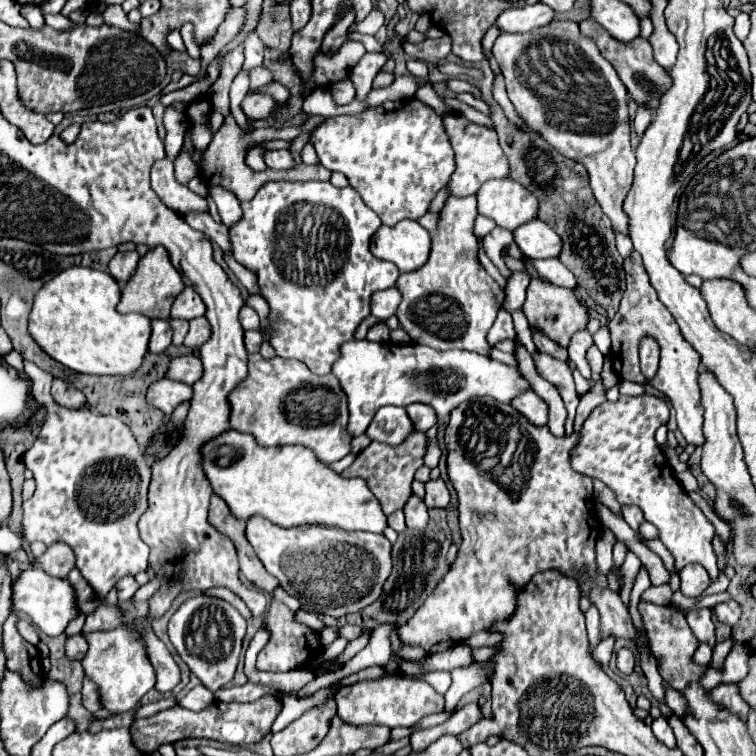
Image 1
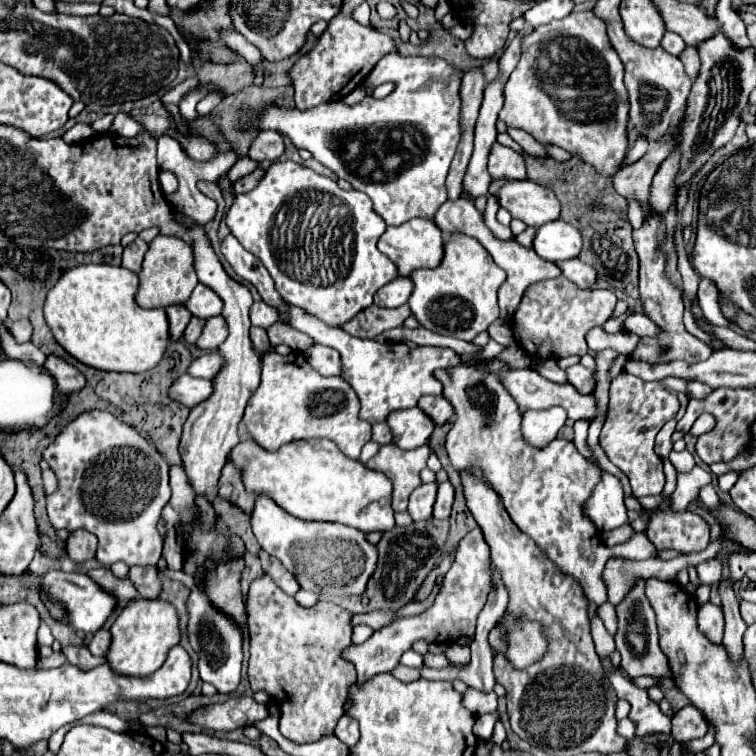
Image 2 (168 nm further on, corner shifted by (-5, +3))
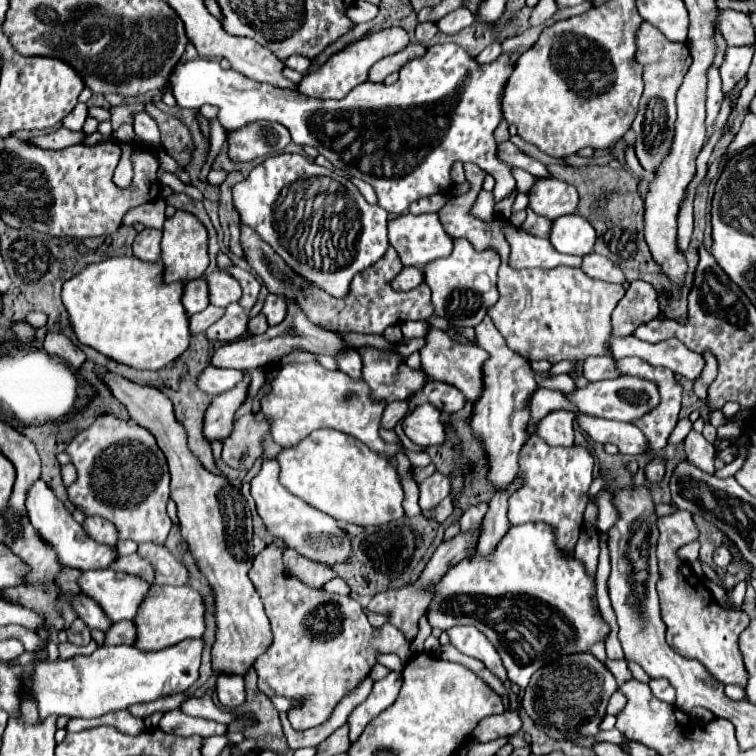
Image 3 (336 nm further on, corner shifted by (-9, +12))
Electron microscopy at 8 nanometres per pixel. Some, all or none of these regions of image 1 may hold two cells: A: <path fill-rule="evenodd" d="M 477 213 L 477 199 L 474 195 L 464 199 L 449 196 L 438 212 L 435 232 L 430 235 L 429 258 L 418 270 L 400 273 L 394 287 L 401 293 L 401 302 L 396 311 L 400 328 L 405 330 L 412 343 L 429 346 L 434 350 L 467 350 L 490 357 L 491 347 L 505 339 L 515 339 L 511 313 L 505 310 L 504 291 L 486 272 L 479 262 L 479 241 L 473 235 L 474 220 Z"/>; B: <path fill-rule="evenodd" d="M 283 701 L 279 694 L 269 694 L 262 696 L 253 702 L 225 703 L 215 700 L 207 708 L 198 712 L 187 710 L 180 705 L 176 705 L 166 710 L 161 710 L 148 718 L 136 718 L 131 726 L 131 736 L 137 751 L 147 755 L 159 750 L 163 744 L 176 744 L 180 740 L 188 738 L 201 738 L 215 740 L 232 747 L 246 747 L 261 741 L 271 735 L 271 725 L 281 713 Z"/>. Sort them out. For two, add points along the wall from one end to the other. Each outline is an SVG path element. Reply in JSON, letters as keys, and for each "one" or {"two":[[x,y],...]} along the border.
{"A":{"two":[[502,305],[497,310],[494,322],[488,329],[487,340],[491,346]]},"B":"one"}

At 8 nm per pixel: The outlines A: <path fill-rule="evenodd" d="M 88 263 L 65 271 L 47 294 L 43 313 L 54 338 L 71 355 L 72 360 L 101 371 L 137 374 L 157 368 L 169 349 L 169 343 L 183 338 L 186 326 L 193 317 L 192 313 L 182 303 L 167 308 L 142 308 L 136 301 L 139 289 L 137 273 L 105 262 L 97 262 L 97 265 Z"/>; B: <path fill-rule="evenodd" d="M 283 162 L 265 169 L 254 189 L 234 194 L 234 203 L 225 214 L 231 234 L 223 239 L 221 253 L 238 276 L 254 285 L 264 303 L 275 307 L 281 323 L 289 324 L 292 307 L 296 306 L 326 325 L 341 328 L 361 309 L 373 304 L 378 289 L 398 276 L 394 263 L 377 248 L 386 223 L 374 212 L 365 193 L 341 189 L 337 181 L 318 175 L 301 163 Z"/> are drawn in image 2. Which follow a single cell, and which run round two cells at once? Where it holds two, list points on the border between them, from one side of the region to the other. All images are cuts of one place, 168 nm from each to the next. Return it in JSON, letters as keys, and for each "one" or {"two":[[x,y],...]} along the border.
{"A":{"two":[[165,308],[168,325],[171,341]]},"B":{"two":[[231,233],[262,263],[271,276],[275,290],[292,306]]}}

